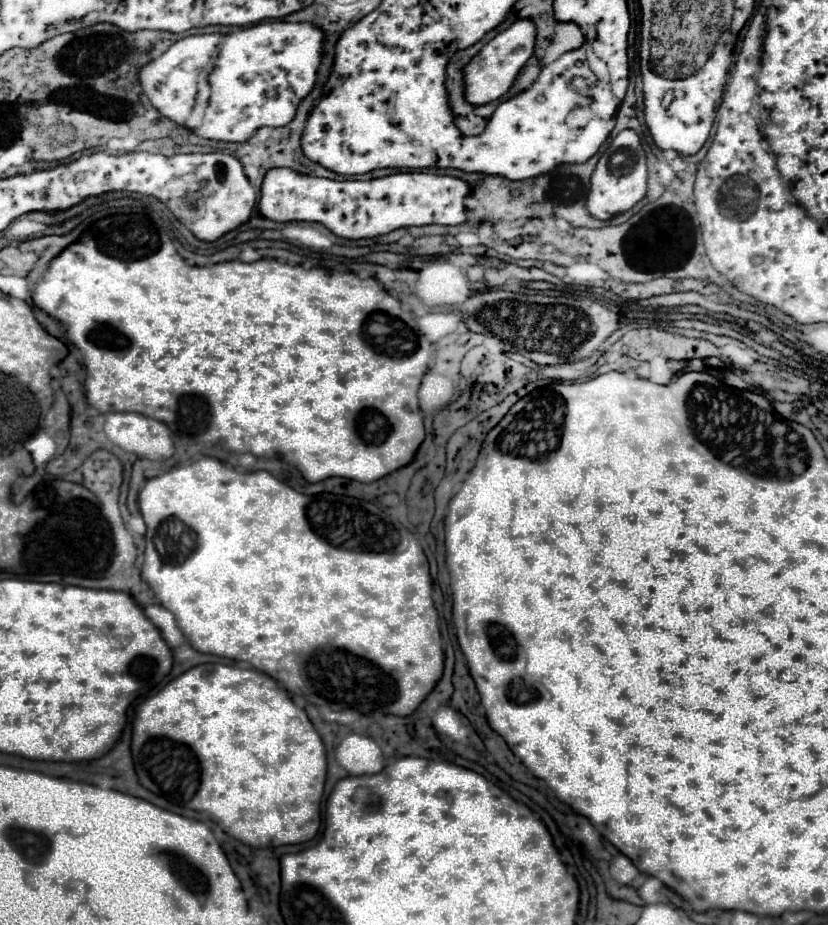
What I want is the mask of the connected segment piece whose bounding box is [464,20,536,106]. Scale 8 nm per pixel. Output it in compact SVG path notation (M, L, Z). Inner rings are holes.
M530 20L514 22L510 28L500 32L494 40L490 40L464 68L464 98L468 98L472 106L482 106L498 100L512 86L520 68L532 56L534 40L536 40L536 28Z

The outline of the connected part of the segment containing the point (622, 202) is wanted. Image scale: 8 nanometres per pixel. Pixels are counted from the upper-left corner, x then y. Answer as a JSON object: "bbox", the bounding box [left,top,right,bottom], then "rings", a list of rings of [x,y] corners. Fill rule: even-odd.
{"bbox":[586,130,646,220],"rings":[[[622,130],[600,156],[596,170],[590,180],[590,192],[586,198],[588,212],[598,220],[610,220],[616,214],[630,210],[646,194],[646,156],[640,144],[640,138],[634,130]]]}

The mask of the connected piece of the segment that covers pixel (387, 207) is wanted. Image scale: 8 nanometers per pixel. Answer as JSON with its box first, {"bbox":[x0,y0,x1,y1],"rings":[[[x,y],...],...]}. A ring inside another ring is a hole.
{"bbox":[260,168,470,240],"rings":[[[290,168],[268,170],[262,192],[260,212],[274,222],[318,222],[332,234],[348,240],[376,238],[408,226],[458,225],[466,222],[464,198],[470,186],[452,176],[432,176],[426,172],[400,172],[376,180],[328,180],[298,174]]]}

